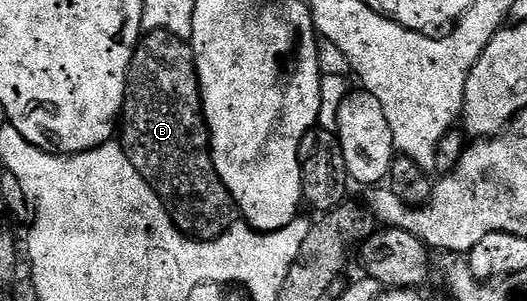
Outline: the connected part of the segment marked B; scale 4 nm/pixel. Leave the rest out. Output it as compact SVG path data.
M157 29L148 32L140 40L131 60L131 69L127 72L127 97L123 101L123 112L121 114L121 137L122 133L121 144L123 150L129 155L133 167L137 167L137 171L149 183L149 187L153 187L153 191L159 196L165 208L167 208L167 213L171 217L172 223L182 233L201 241L216 241L219 236L229 232L232 225L236 224L237 210L235 200L233 195L229 195L225 183L221 183L221 175L217 175L217 167L211 158L211 133L207 130L207 117L203 114L203 92L199 86L199 72L195 66L195 52L191 50L190 44L184 38L172 33L166 33L163 29Z

